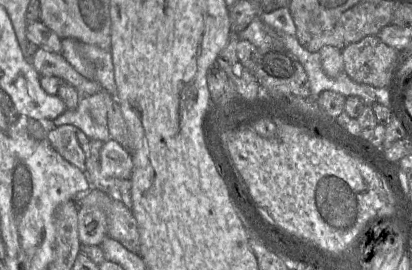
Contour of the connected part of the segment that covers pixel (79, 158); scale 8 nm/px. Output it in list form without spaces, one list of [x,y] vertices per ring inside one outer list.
[[[62,125],[52,129],[46,136],[52,148],[63,159],[83,173],[86,171],[90,139],[80,129],[72,125]]]

